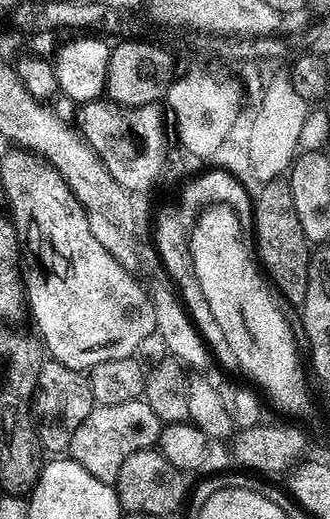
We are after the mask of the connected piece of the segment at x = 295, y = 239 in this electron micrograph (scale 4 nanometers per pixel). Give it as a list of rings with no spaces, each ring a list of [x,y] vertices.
[[[278,178],[266,181],[262,188],[259,196],[257,194],[253,200],[253,233],[255,232],[253,248],[257,253],[258,263],[266,279],[273,285],[274,291],[284,301],[287,299],[295,306],[302,306],[305,302],[305,290],[309,290],[312,245],[305,238],[305,230],[301,230],[301,221],[298,220],[297,210],[293,207],[290,183],[286,179]]]

